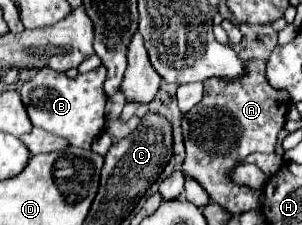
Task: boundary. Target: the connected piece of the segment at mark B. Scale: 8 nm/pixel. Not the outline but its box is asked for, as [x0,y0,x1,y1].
[19,66,107,150]

